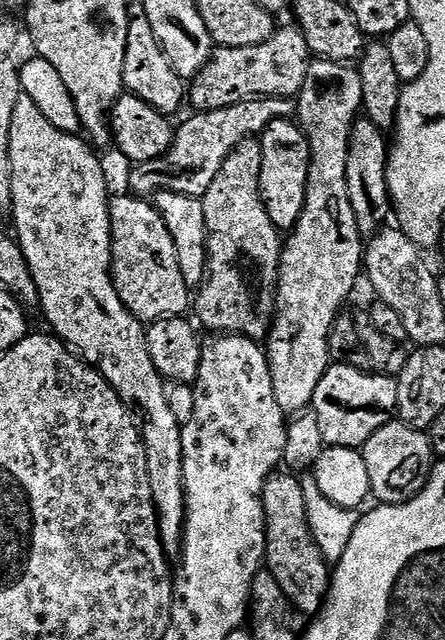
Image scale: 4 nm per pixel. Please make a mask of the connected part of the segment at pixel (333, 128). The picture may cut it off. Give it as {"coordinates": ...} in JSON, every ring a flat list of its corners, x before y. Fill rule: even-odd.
{"coordinates":[[311,59,308,78,296,97,296,120,310,143,310,173,306,187,306,205,282,246,282,261,278,275,278,311,274,313,274,327,264,344,266,359,270,361,272,390,283,412,302,414,314,403,316,386,324,378,332,361,328,350,328,334,343,311,346,299,354,292,358,276,364,272,364,237,356,226,352,198,348,194,348,146,354,121,362,112,362,91,357,67,331,60]]}

